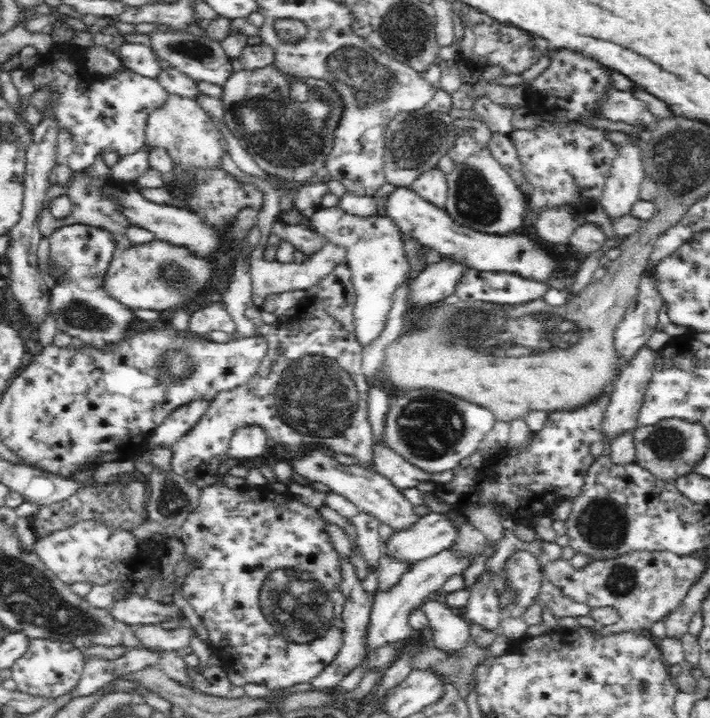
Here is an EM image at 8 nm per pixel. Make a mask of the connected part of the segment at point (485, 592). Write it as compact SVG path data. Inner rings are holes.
M486 572L470 588L470 600L466 604L463 616L486 631L498 631L501 625L502 607L498 603L498 593L506 582L498 575Z

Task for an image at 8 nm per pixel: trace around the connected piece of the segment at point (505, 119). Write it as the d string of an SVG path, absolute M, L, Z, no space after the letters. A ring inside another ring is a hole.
M480 96L476 98L473 110L483 118L484 124L493 134L508 136L510 132L514 132L515 128L511 123L514 109L504 109L501 104L490 101L488 96Z

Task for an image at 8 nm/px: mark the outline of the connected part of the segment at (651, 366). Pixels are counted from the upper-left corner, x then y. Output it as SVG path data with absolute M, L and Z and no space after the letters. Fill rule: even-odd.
M644 344L621 368L614 384L612 384L610 404L608 404L608 410L606 410L602 422L602 434L606 438L606 442L609 442L612 437L619 435L623 430L634 429L639 426L637 424L638 411L645 400L646 390L650 384L651 376L657 365L657 358L660 356L660 353L658 350L650 348L648 344Z

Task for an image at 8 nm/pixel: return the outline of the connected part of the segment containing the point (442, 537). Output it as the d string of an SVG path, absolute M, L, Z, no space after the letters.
M430 511L405 529L394 530L383 543L388 559L404 565L414 565L420 560L447 550L456 538L457 528L448 516Z

